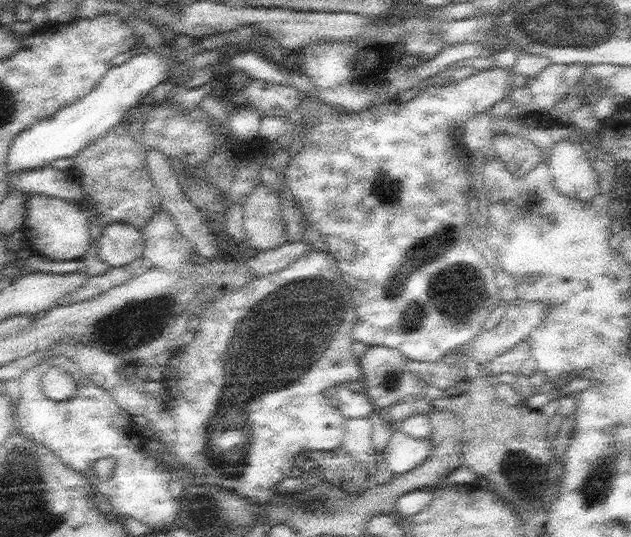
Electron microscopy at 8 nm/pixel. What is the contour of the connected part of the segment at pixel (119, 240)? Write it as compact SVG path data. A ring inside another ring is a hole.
M109 221L98 235L99 257L110 269L134 263L145 252L143 233L132 224Z

